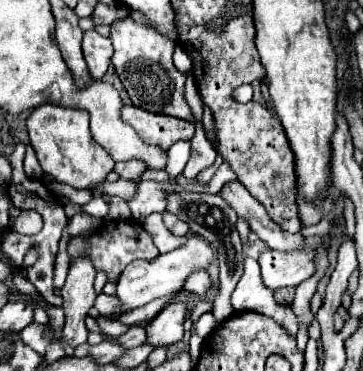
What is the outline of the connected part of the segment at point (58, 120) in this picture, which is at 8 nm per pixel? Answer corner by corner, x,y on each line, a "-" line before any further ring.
46,102
34,108
30,118
26,120
26,126
30,134
30,144
38,156
42,170
50,174
56,182
92,190
98,184
106,182
106,176
114,170
112,156
92,140
88,116
82,110
62,108

